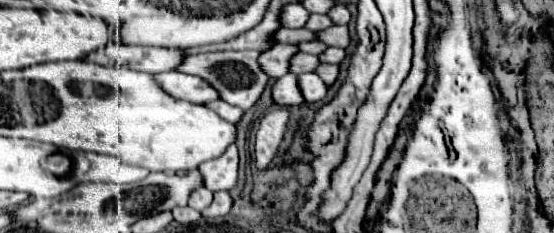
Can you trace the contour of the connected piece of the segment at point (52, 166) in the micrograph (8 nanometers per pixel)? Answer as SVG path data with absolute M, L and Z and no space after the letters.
M58 152L58 154L52 154L52 156L46 158L44 168L46 168L48 172L56 174L56 176L66 176L66 174L72 170L72 160L70 160L68 156L64 156L64 154Z

